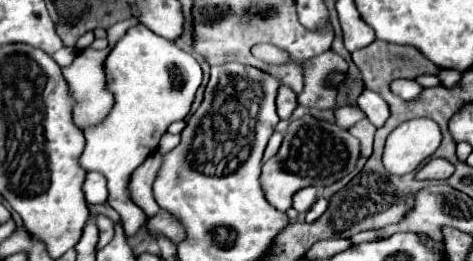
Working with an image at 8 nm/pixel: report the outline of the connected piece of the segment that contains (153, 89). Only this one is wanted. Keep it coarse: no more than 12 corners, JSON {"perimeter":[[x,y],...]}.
{"perimeter":[[135,25],[109,53],[115,105],[79,163],[107,177],[133,237],[147,217],[129,175],[185,119],[203,75]]}

